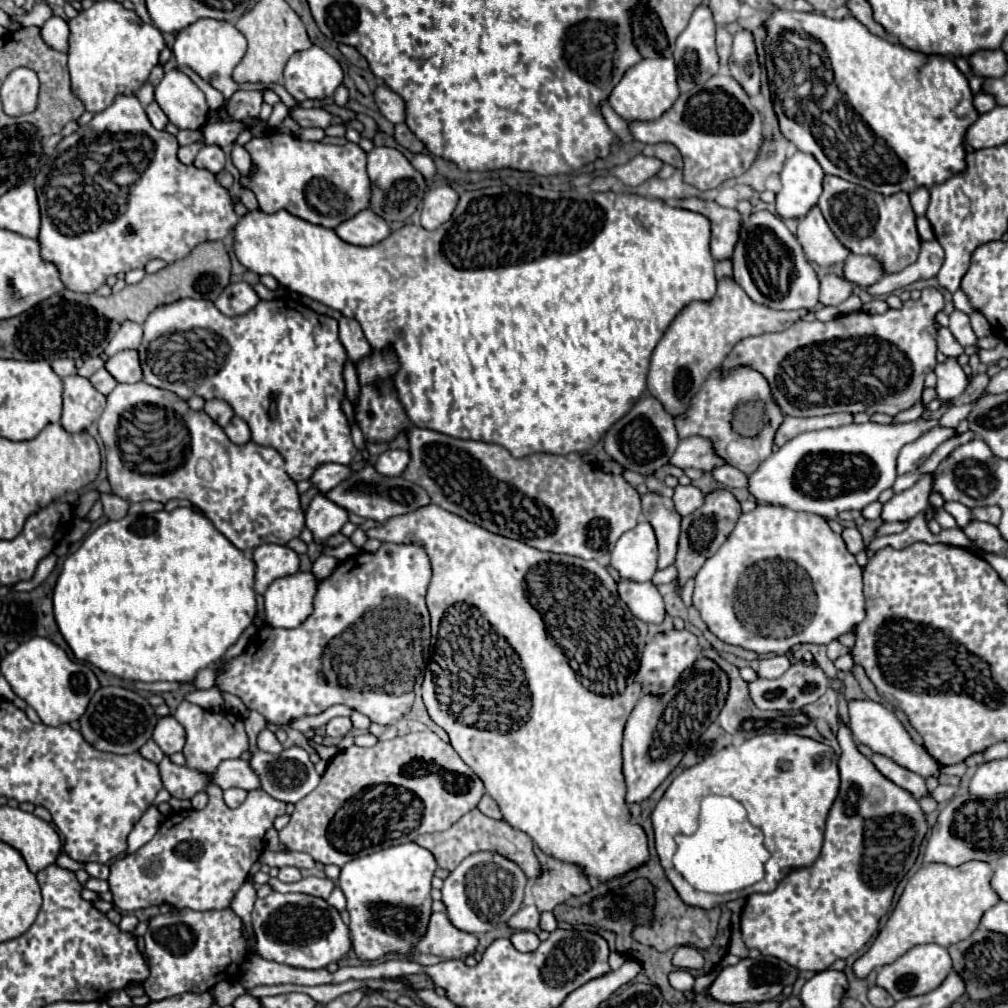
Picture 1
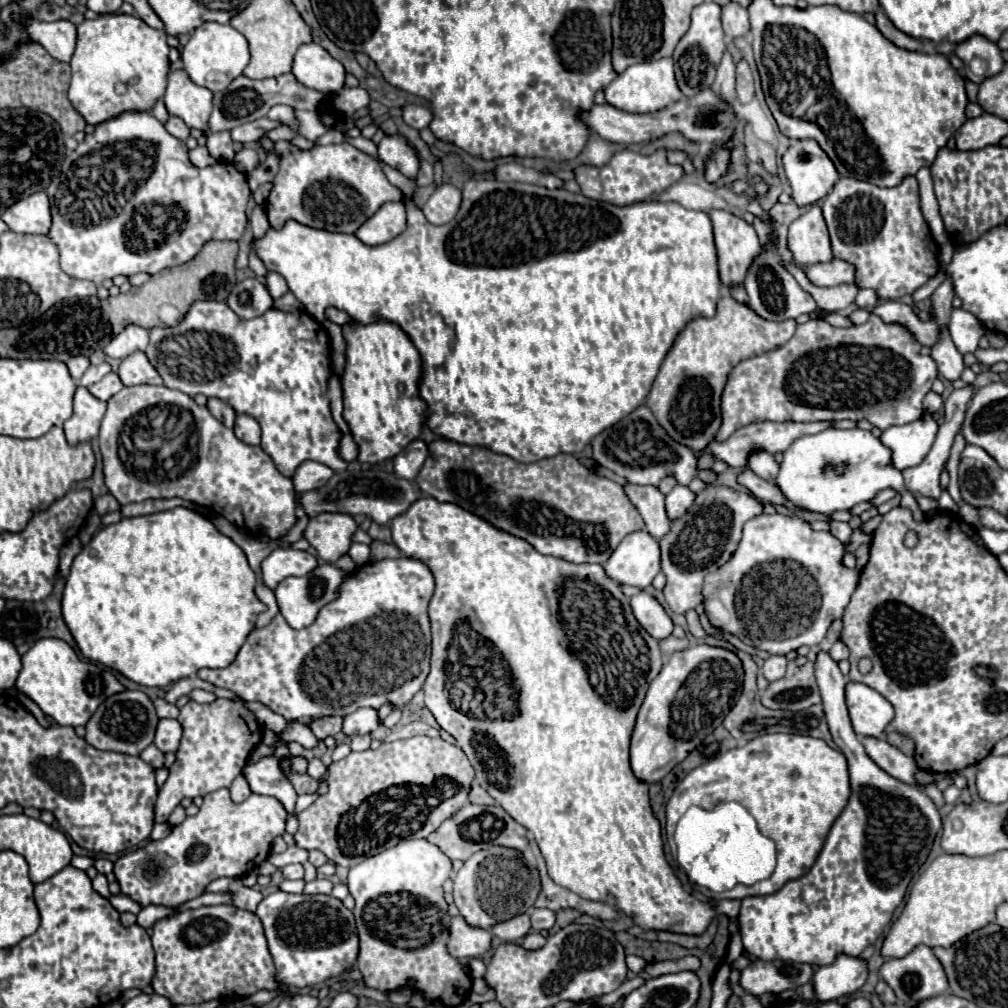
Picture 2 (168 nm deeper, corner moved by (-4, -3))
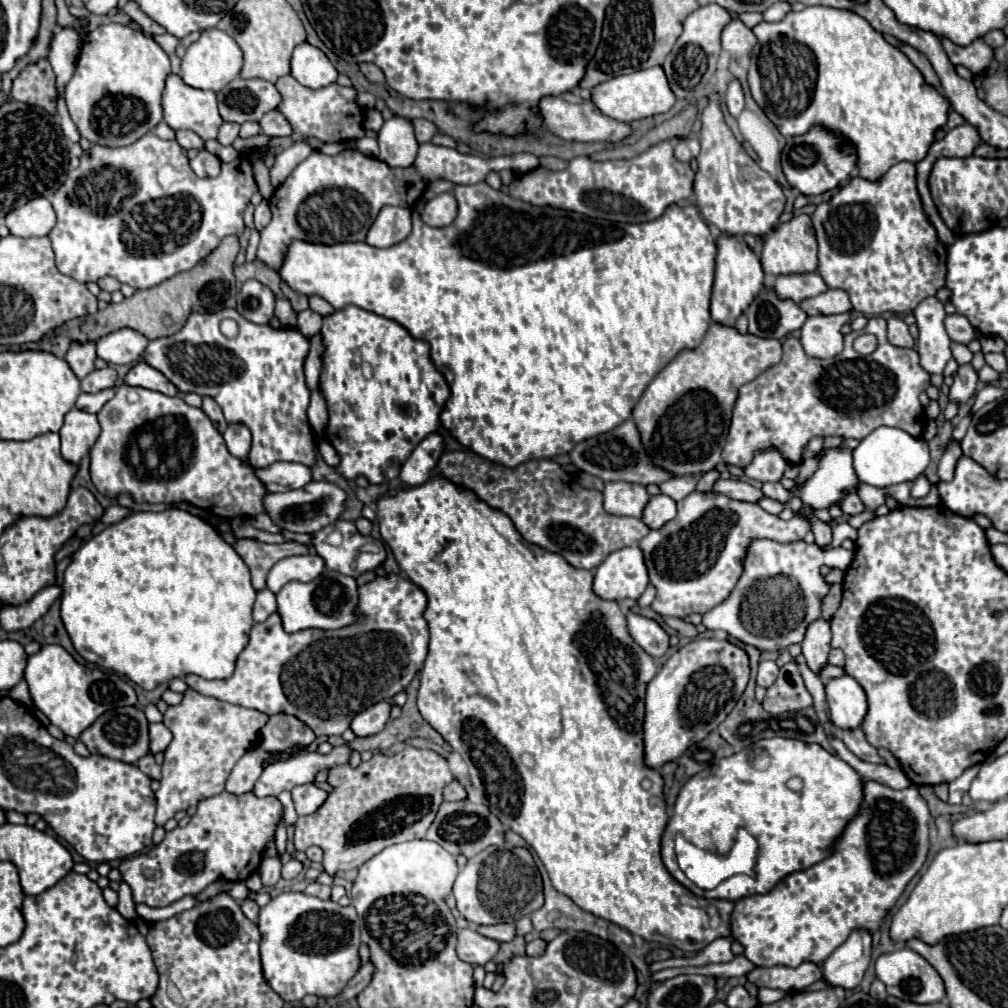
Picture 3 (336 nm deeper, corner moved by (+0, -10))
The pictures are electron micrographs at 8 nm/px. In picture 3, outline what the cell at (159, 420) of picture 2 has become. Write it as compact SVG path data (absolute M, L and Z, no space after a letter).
M126 384L118 386L116 388L116 396L104 404L104 408L98 412L98 420L100 420L100 426L102 426L102 432L96 440L96 444L92 446L90 450L90 476L92 476L92 482L96 486L96 490L108 498L116 498L118 494L130 494L134 502L150 502L150 504L174 504L174 502L188 502L200 510L212 510L214 506L224 506L226 510L226 520L234 520L234 518L244 518L244 520L252 520L254 516L258 514L266 514L266 508L264 508L264 498L270 494L270 490L266 488L266 484L256 476L256 472L242 460L242 458L236 458L228 452L226 444L224 444L224 438L222 434L214 428L214 424L208 420L208 416L204 416L204 412L200 408L192 408L184 402L182 396L164 396L160 392L152 392L152 390L146 390L146 388L130 388Z

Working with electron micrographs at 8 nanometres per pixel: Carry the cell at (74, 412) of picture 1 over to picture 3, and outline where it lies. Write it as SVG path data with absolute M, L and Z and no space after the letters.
M72 408L64 418L64 426L60 428L64 460L78 464L80 458L88 454L98 434L100 434L98 416Z

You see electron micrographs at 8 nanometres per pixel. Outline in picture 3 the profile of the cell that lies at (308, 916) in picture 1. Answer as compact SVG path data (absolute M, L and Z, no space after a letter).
M282 892L260 908L258 928L262 934L260 956L264 976L284 1002L298 1004L306 994L330 998L360 968L360 924L356 924L356 910L352 906L342 908L332 900Z

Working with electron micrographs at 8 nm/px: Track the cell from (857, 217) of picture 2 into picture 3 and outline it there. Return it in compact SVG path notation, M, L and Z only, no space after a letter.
M900 162L892 166L884 180L868 182L852 178L830 200L818 204L812 214L812 224L818 240L818 272L824 276L828 288L842 288L848 292L852 308L866 316L882 312L912 312L924 298L934 296L944 288L946 278L946 248L936 240L936 232L928 222L916 190L916 166Z

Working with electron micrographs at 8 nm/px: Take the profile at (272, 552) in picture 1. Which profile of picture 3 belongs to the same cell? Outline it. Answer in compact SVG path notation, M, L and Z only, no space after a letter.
M318 554L288 556L272 566L272 570L268 572L268 578L266 578L266 586L268 586L268 590L272 590L276 594L286 582L292 582L292 580L310 582L316 576L320 576L322 570L324 570L324 560Z

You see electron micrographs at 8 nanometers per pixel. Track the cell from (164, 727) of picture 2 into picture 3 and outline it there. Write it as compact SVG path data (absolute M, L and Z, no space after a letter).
M150 724L150 752L158 754L172 742L172 732L164 724Z

